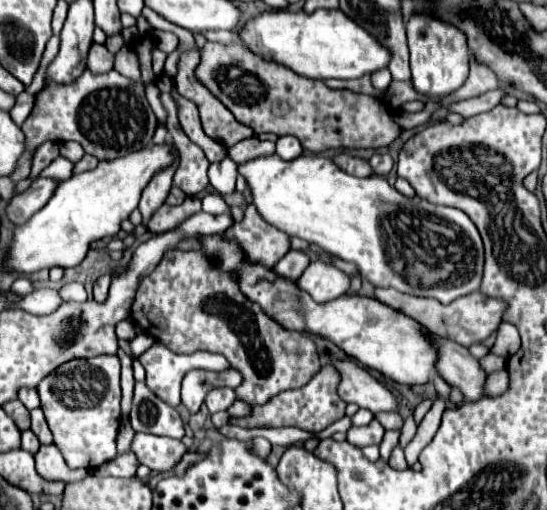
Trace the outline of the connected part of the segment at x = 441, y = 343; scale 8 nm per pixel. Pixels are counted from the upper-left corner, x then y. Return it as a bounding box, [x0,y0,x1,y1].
[433,335,487,401]

